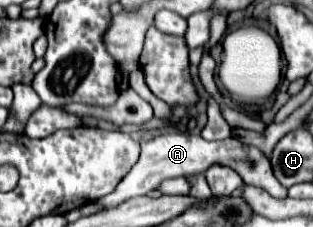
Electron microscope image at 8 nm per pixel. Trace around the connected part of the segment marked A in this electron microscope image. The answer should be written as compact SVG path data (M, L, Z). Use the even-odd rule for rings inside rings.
M167 133L167 135L159 135L157 139L143 143L141 145L141 157L139 161L133 165L133 169L119 181L117 189L111 195L105 195L101 199L97 199L95 203L101 205L103 209L113 209L119 207L121 203L125 203L127 199L133 197L141 197L147 195L151 191L157 191L159 185L165 179L173 179L173 177L189 177L189 175L199 175L205 173L209 167L213 165L227 165L233 171L239 173L239 177L253 187L261 187L265 189L269 195L273 197L287 197L287 189L283 185L279 185L279 181L275 179L273 171L271 171L271 163L269 159L261 153L261 149L253 147L253 145L245 145L235 137L223 139L223 141L205 141L201 135L189 135L189 133Z

